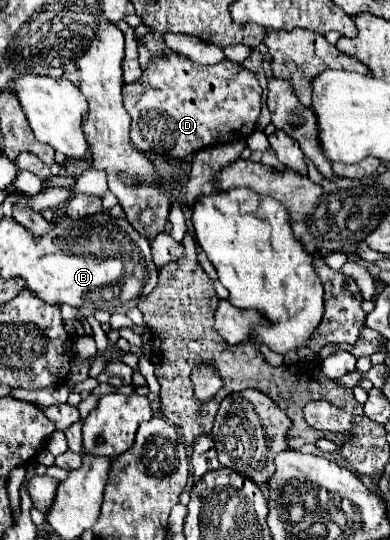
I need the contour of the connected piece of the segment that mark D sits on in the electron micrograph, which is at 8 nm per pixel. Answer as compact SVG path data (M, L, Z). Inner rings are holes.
M149 32L139 42L147 46L151 60L141 80L123 86L125 108L131 114L131 142L137 150L185 158L213 144L247 138L255 130L261 86L253 72L227 58L213 66L199 66L169 50L161 34Z

